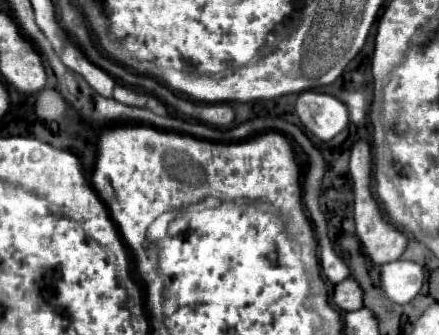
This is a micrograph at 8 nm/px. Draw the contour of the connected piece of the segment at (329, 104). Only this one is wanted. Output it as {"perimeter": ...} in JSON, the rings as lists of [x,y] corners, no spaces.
{"perimeter":[[[302,92],[296,100],[296,114],[304,130],[322,142],[332,140],[348,126],[346,104],[324,92]]]}

